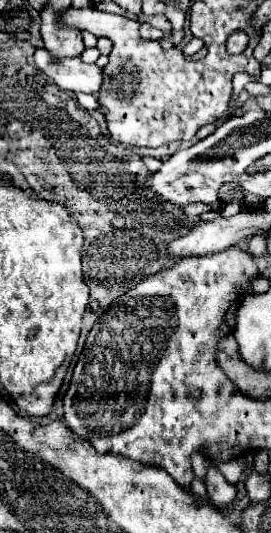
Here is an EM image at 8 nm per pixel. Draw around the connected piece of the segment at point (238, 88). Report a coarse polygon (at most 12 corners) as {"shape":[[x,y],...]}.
{"shape":[[245,72],[236,73],[233,77],[232,110],[237,109],[234,102],[244,86],[253,80]]}

